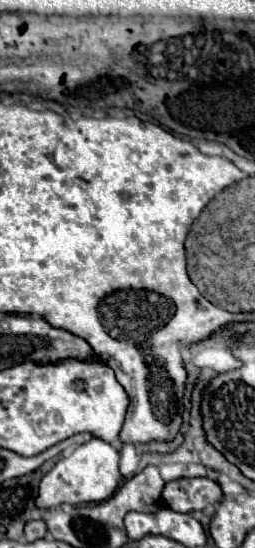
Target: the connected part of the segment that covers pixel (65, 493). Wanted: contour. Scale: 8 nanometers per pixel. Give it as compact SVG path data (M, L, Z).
M92 437L88 443L80 445L72 455L60 459L50 473L46 473L38 487L38 509L52 509L60 507L62 503L68 505L80 505L80 503L98 503L106 501L120 483L118 473L118 449L114 449L110 443Z

